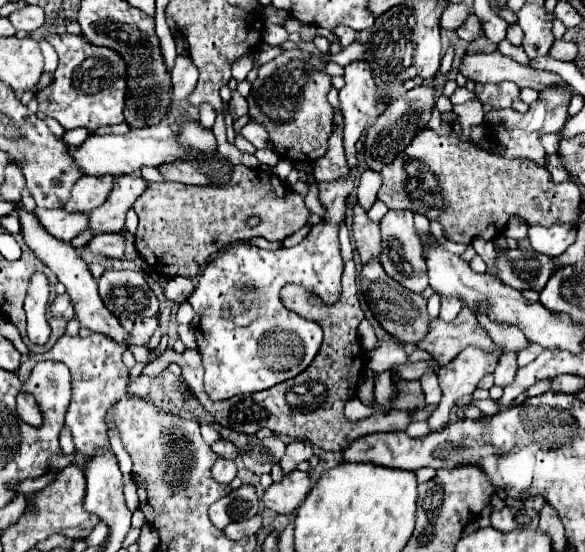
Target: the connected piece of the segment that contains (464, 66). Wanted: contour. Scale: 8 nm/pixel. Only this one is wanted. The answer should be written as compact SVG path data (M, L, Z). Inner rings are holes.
M499 51L465 53L461 57L459 71L461 71L461 75L465 75L467 79L477 81L477 83L513 81L519 87L531 87L537 91L541 91L549 85L561 85L561 87L569 89L569 85L565 85L559 75L555 75L551 71L537 71L527 65L521 65L515 59L501 55Z

